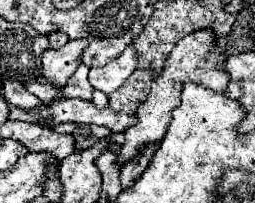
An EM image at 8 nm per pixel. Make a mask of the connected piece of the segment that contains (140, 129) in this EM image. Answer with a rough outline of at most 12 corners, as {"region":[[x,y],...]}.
{"region":[[184,36],[124,130],[116,166],[160,142],[186,82],[224,94],[224,44]]}

